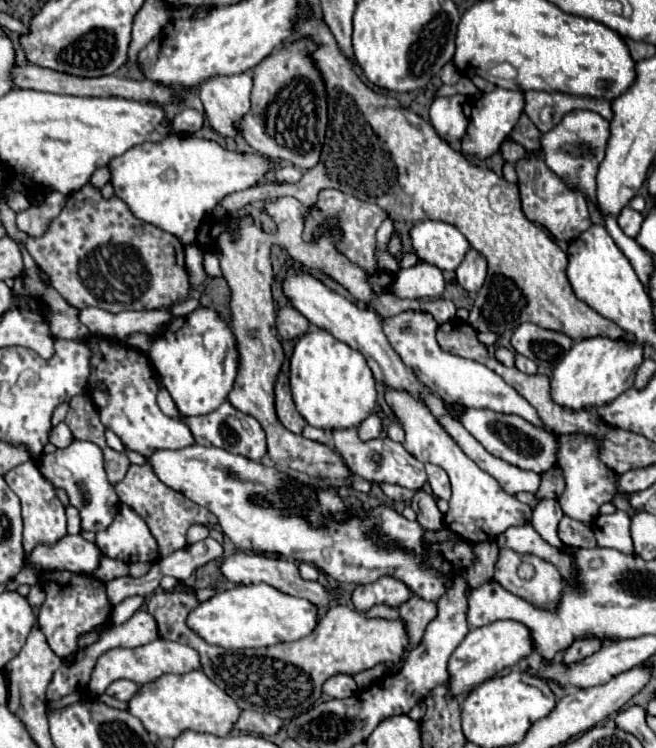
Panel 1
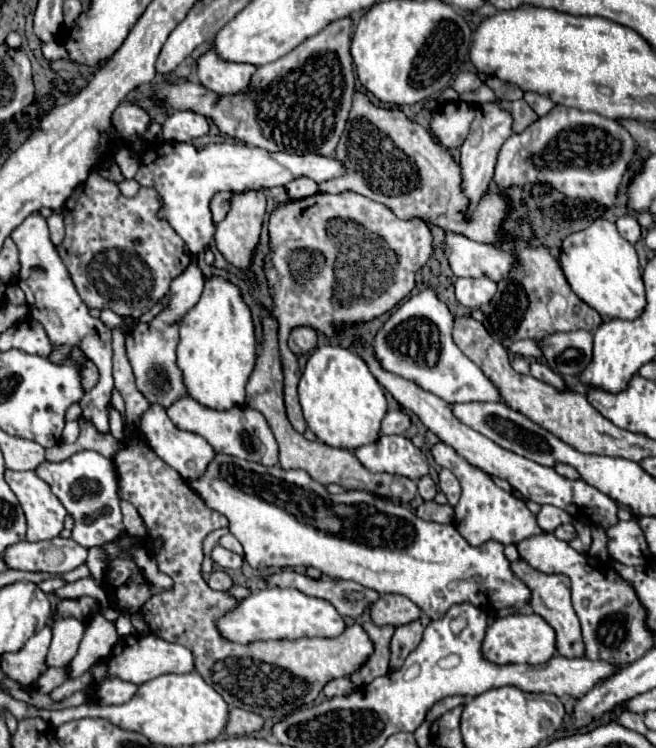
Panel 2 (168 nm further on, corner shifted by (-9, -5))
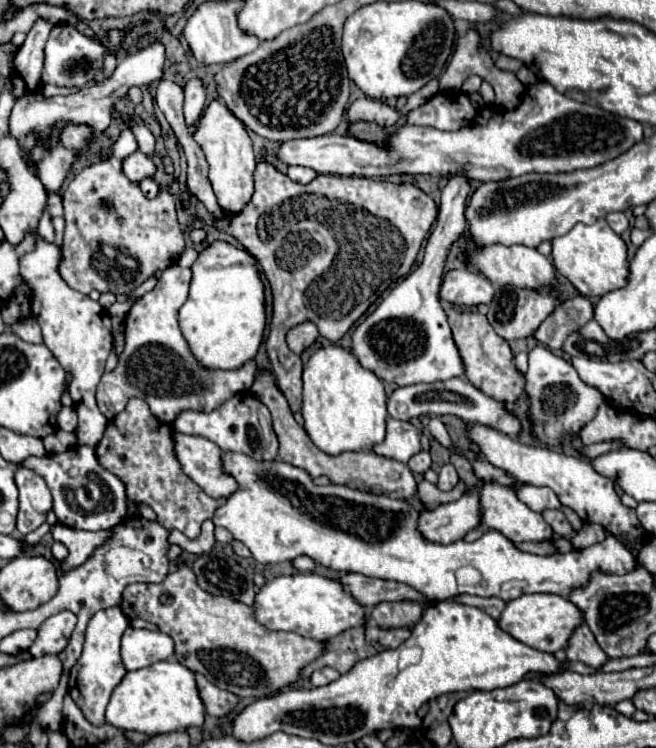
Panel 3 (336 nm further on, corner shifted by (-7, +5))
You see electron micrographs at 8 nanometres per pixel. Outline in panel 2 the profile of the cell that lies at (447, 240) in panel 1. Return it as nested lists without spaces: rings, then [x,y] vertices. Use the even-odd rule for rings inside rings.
[[[448,232],[444,238],[444,254],[454,276],[472,276],[472,278],[492,278],[494,282],[502,280],[514,258],[504,250],[498,250],[490,244],[474,242],[464,234]]]

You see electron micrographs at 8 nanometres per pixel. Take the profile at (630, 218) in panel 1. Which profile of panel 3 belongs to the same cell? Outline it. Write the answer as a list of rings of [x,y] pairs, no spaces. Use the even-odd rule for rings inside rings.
[[[612,212],[606,216],[606,222],[608,226],[616,232],[616,234],[622,234],[626,228],[628,228],[628,218],[624,212]]]

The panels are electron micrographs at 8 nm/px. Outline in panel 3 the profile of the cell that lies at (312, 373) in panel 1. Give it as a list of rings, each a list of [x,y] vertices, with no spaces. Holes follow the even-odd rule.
[[[326,346],[316,350],[304,368],[304,428],[326,454],[372,450],[386,436],[386,392],[374,372],[362,368],[350,350]]]

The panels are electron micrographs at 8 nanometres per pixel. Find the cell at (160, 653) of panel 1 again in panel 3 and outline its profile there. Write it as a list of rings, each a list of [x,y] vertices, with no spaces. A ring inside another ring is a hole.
[[[128,626],[122,636],[122,662],[126,670],[140,670],[152,666],[158,660],[166,660],[172,656],[172,638],[160,630],[136,630]]]

